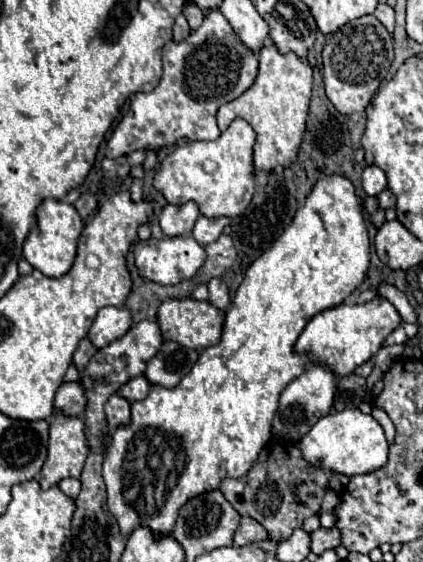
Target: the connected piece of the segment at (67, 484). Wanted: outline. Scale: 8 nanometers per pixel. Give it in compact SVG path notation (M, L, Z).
M69 477L69 479L63 479L61 483L59 483L59 489L65 493L65 495L69 495L69 497L77 497L79 495L79 491L81 491L81 481L79 479L73 479L73 477Z

